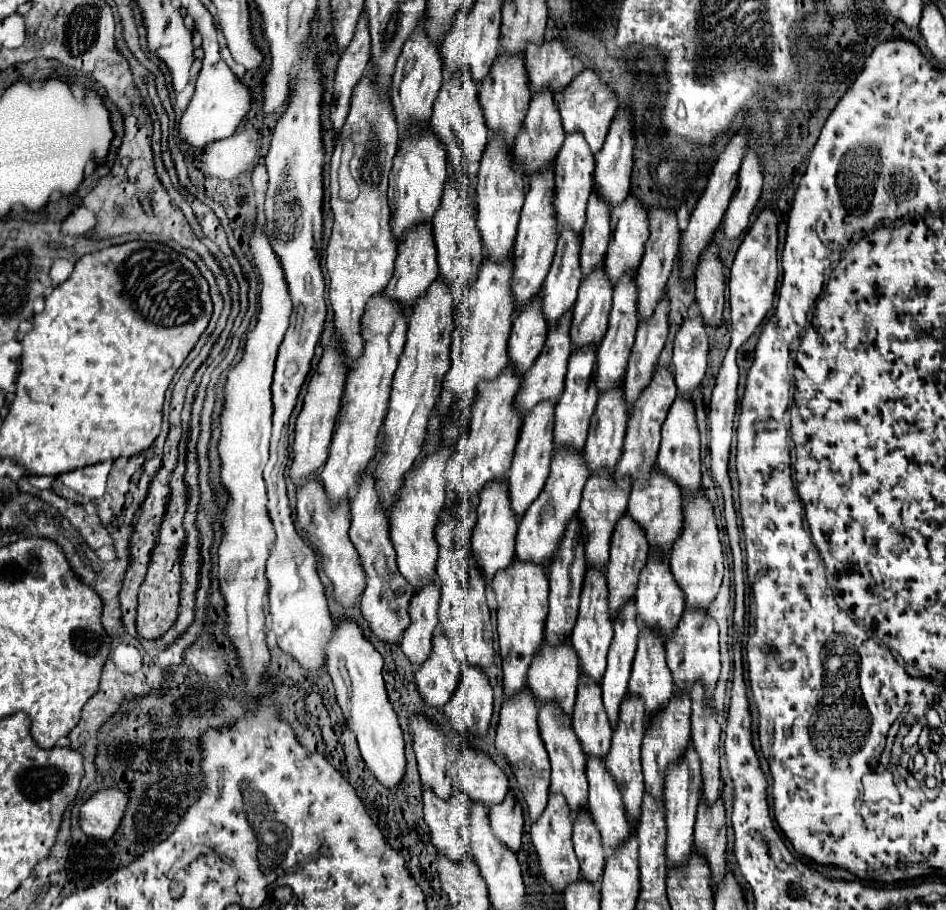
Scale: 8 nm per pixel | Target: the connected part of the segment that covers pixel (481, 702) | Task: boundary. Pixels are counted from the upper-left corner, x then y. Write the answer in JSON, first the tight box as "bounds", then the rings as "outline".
{"bounds":[444,666,492,734],"outline":[[[464,666],[458,688],[444,706],[444,714],[462,734],[486,734],[492,718],[492,686],[482,668]]]}

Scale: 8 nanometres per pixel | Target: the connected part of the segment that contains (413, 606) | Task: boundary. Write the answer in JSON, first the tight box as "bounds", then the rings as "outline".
{"bounds":[400,582,440,666],"outline":[[[428,582],[426,586],[420,588],[420,592],[414,592],[410,600],[410,606],[408,606],[410,624],[402,632],[400,646],[414,666],[420,666],[432,650],[432,634],[438,624],[438,618],[436,618],[438,598],[440,598],[438,584]]]}

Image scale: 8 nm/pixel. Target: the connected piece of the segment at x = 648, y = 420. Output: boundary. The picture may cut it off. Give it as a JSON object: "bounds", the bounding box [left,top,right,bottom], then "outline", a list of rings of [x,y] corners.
{"bounds":[616,366,678,480],"outline":[[[656,366],[654,368],[654,376],[650,380],[650,384],[642,390],[642,396],[638,396],[638,400],[634,402],[630,420],[628,420],[628,430],[626,430],[626,438],[624,438],[624,448],[622,448],[622,456],[618,460],[616,466],[616,476],[630,476],[632,480],[646,480],[648,468],[656,462],[656,454],[658,454],[658,446],[660,446],[660,428],[666,420],[666,414],[676,398],[678,390],[674,384],[674,376],[670,372],[670,368],[664,366]]]}

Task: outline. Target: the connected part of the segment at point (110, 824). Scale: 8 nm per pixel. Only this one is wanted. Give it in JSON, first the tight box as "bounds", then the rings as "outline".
{"bounds":[80,790,128,840],"outline":[[[120,790],[96,792],[80,810],[80,828],[84,834],[108,840],[118,830],[128,806],[128,796]]]}

